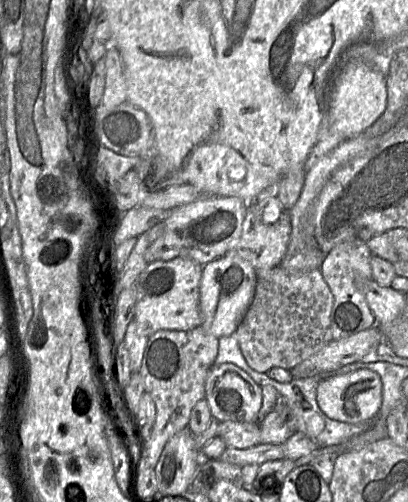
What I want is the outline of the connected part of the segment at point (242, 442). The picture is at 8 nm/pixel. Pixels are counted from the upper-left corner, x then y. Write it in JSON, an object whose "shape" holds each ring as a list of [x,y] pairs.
{"shape":[[[220,422],[217,428],[217,436],[219,436],[229,448],[249,448],[260,443],[260,423]]]}

